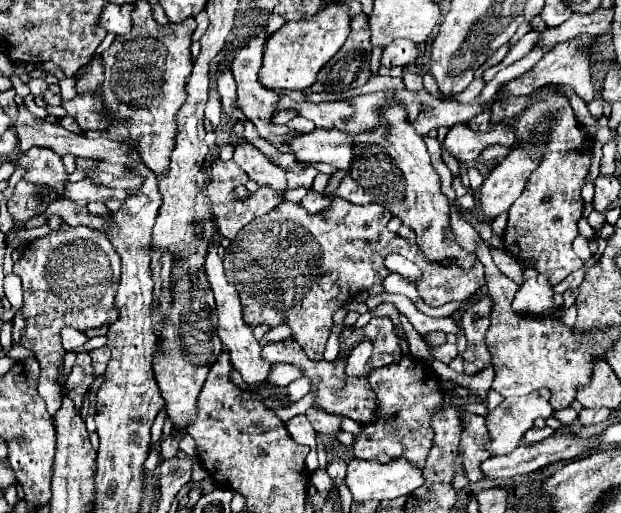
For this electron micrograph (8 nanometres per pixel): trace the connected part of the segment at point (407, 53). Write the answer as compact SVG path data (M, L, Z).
M393 40L385 50L383 50L383 58L381 58L381 64L387 66L387 68L393 68L393 66L411 66L415 64L419 56L419 50L413 42L409 40Z

